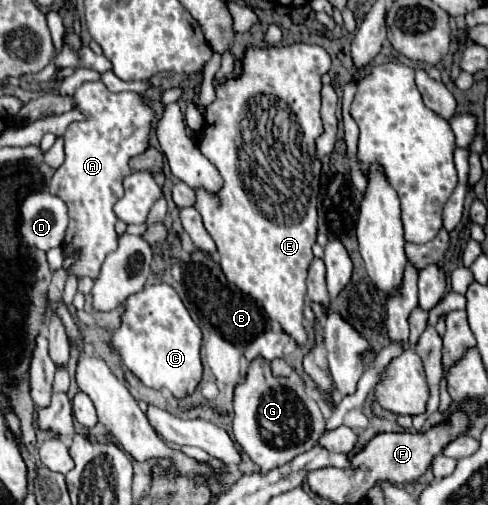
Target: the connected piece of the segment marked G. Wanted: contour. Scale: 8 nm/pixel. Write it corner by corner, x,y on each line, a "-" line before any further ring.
251,360
245,380
235,386
233,396
233,434
237,444
251,460
269,472
271,468
291,462
295,456
311,450
325,430
325,418
313,398
307,396
299,378
277,378
267,360

